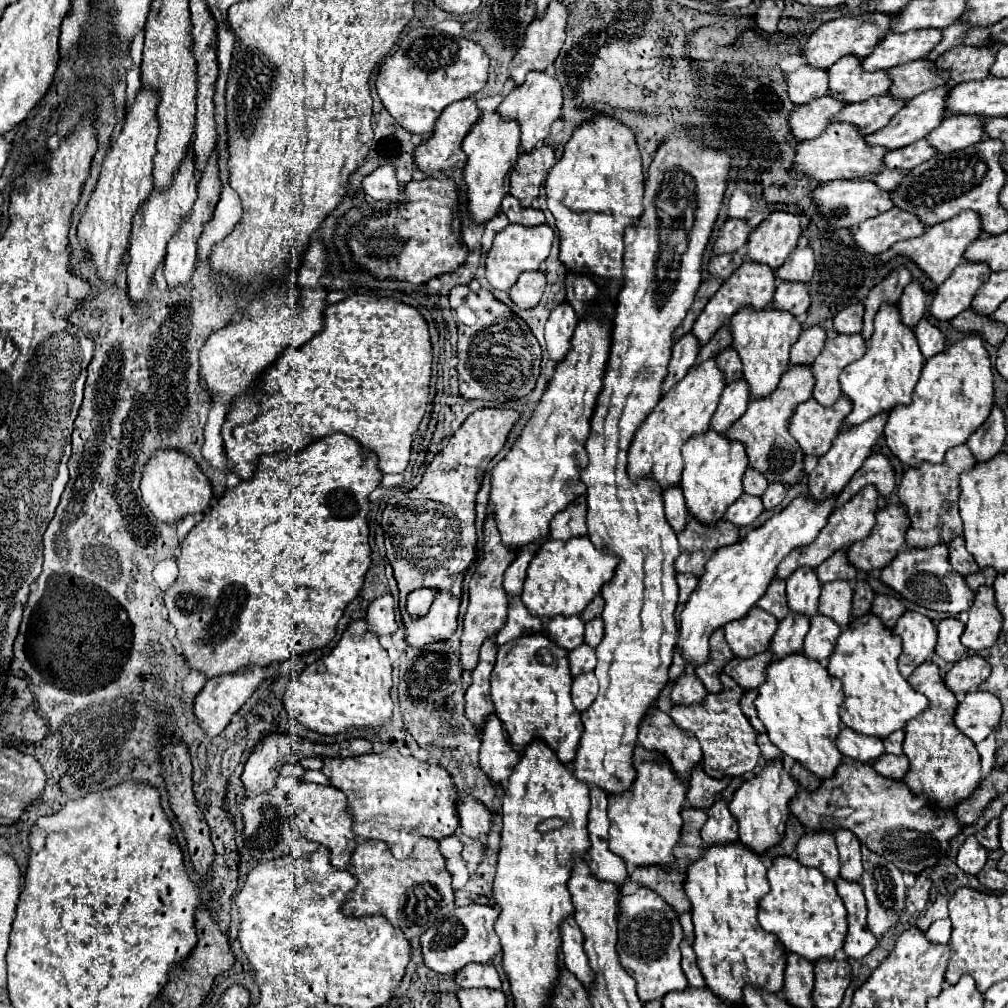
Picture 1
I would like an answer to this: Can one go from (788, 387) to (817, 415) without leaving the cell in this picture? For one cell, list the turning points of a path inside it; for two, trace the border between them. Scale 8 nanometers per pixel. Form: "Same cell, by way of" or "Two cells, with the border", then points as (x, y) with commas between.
Two cells, with the border (805, 455), (797, 440), (791, 436), (790, 421), (797, 406), (812, 397)

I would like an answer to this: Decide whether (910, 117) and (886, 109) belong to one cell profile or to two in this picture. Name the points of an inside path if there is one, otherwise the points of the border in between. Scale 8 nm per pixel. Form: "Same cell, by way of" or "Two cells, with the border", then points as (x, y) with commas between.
Two cells, with the border (864, 135), (873, 134), (873, 132), (877, 132), (877, 130), (888, 125), (892, 121), (893, 116), (904, 109), (906, 103)

